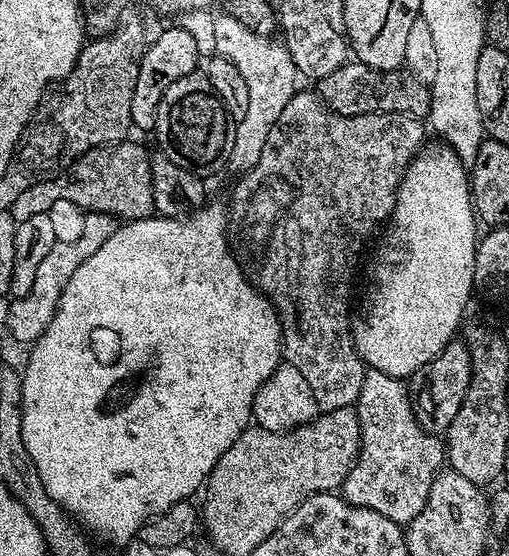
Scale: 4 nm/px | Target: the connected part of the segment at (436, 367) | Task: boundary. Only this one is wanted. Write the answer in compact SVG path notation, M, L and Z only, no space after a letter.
M451 340L441 353L427 364L423 364L408 379L409 399L418 424L429 434L444 435L451 420L459 413L459 404L467 396L467 388L471 380L471 356L467 352L464 341Z

